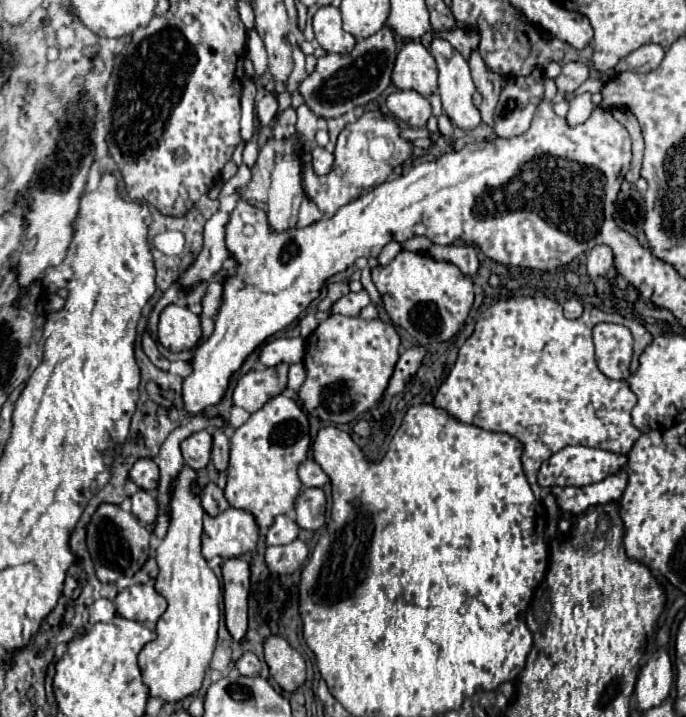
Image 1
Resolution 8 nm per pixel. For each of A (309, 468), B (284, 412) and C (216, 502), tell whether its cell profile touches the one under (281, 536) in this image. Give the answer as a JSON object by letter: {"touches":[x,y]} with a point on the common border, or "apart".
{"A":"apart","B":{"touches":[273,520]},"C":"apart"}

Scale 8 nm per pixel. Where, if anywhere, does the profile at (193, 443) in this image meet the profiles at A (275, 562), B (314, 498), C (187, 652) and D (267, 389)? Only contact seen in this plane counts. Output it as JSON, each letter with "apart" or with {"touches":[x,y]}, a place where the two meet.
{"A":"apart","B":"apart","C":{"touches":[189,466]},"D":"apart"}

